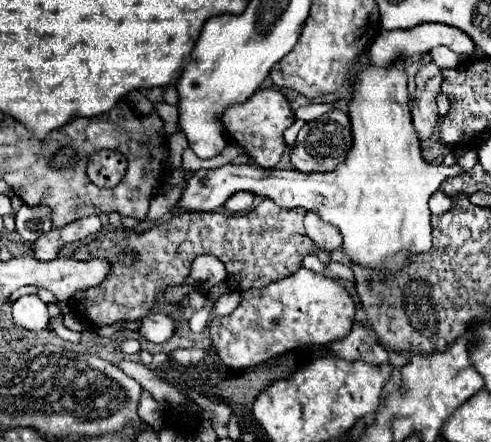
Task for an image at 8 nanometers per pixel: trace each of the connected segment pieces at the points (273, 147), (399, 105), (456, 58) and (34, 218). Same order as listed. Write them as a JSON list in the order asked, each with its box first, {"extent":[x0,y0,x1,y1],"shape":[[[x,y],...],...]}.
[{"extent":[222,89,294,167],"shape":[[[258,89],[244,103],[230,105],[222,113],[222,123],[228,135],[244,147],[246,155],[264,167],[274,167],[286,149],[282,133],[294,123],[294,113],[290,109],[290,101],[278,89]]]},{"extent":[180,63,460,271],"shape":[[[404,63],[392,67],[364,67],[354,81],[354,97],[348,105],[348,115],[352,117],[352,149],[348,161],[338,165],[334,171],[326,173],[300,173],[296,169],[262,169],[252,165],[222,165],[218,169],[204,169],[206,175],[194,173],[188,179],[188,185],[180,197],[180,205],[192,211],[214,211],[236,191],[252,191],[256,195],[266,195],[276,201],[276,205],[304,207],[314,211],[322,221],[334,225],[342,233],[342,251],[350,263],[356,263],[370,271],[404,271],[410,263],[410,257],[420,255],[432,249],[432,227],[430,227],[430,209],[428,199],[440,187],[446,177],[460,175],[458,165],[432,165],[422,157],[420,140],[412,127],[410,107],[408,107],[408,89],[406,89],[406,71]]]},{"extent":[432,47,468,69],"shape":[[[436,47],[436,49],[432,51],[432,61],[434,61],[436,65],[440,65],[442,69],[444,69],[444,67],[454,69],[454,67],[458,67],[462,61],[466,61],[466,59],[468,59],[468,57],[458,55],[458,53],[452,53],[452,51],[446,49],[446,47]]]},{"extent":[16,205,52,243],"shape":[[[22,205],[16,213],[16,231],[20,235],[20,239],[32,243],[36,241],[42,233],[52,229],[52,219],[48,213],[48,207],[44,205],[36,205],[36,207],[28,207]]]}]

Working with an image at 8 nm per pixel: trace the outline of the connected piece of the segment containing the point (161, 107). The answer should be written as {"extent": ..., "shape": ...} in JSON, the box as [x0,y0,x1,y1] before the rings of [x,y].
{"extent":[156,103,178,135],"shape":[[[156,103],[156,113],[164,119],[166,135],[170,135],[176,129],[176,123],[178,123],[178,107],[168,105],[168,103]]]}

